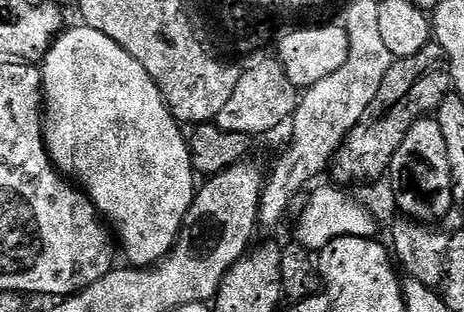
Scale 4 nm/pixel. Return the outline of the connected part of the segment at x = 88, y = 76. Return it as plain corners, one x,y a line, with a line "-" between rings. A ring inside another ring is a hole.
86,24
78,25
73,27
72,30
70,28
64,29
41,59
43,104
45,107
43,112
43,139
55,169
82,187
91,203
95,205
95,209
106,219
110,229
117,235
117,242
122,253
124,250
127,253
128,260
131,261
128,263
135,268
154,266
175,247
175,239
179,237
185,216
195,199
197,175
191,163
187,138
185,134
179,131
182,130
180,123
176,122
167,105
163,103
161,92
153,84
153,80
147,75
145,68
141,68
141,64
137,64
137,60
133,60
133,56
129,56
129,52
125,52
125,48
121,48
113,40
109,40
109,36
105,36
105,32
97,32
92,26

